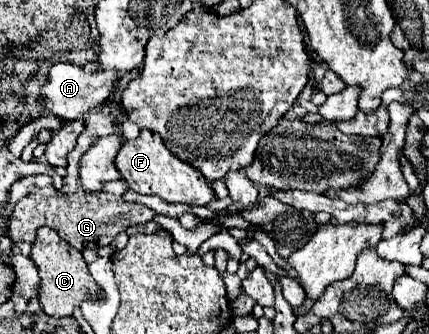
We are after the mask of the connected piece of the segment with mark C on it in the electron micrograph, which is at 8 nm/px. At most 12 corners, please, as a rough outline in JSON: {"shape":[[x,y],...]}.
{"shape":[[52,228],[36,232],[32,260],[48,316],[66,318],[102,298],[82,252]]}

